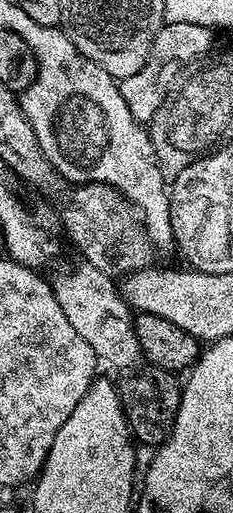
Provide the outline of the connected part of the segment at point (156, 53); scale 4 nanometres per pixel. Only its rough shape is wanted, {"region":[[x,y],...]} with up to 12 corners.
{"region":[[173,21],[145,67],[120,80],[134,118],[151,121],[179,71],[210,51],[214,30]]}

